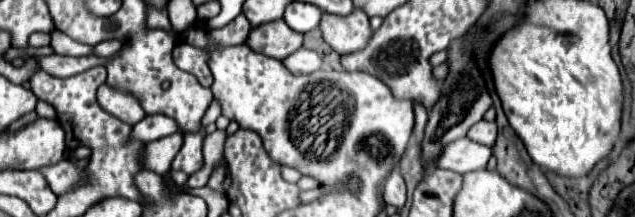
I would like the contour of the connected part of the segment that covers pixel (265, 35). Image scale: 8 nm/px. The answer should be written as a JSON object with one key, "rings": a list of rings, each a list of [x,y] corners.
{"rings":[[[277,20],[271,24],[261,24],[251,28],[251,36],[247,36],[247,46],[255,52],[261,52],[271,58],[285,58],[303,44],[303,34],[291,30],[285,20]]]}

